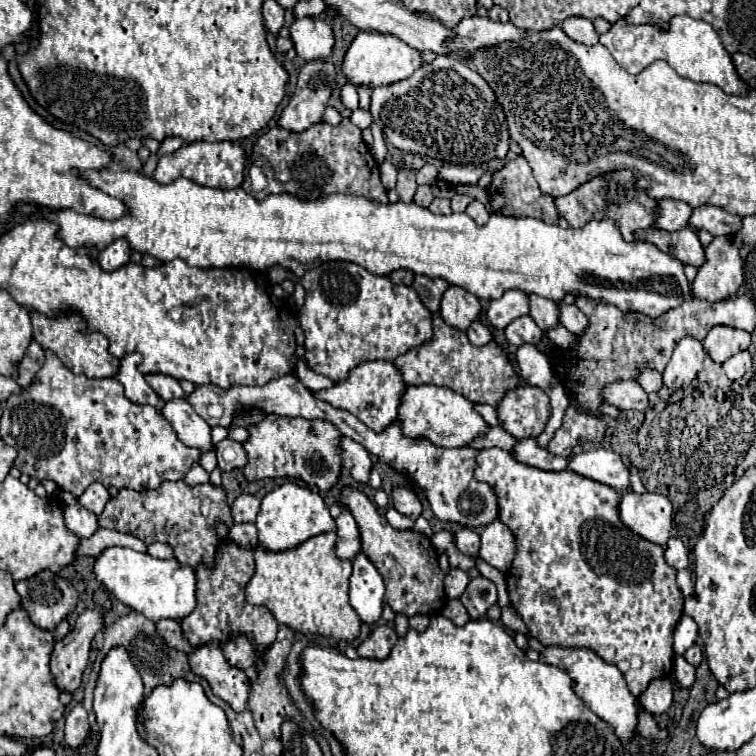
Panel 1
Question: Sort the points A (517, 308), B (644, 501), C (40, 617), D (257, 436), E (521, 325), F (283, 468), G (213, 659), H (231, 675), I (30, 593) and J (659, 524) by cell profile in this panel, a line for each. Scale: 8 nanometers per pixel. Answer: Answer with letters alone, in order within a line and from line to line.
A
B J
C I
D F
E
G H

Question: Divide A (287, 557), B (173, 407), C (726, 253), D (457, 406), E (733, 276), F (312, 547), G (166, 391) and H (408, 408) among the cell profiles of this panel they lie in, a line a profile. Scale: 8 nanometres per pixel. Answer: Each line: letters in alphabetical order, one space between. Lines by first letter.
A F
B
C E
D H
G

